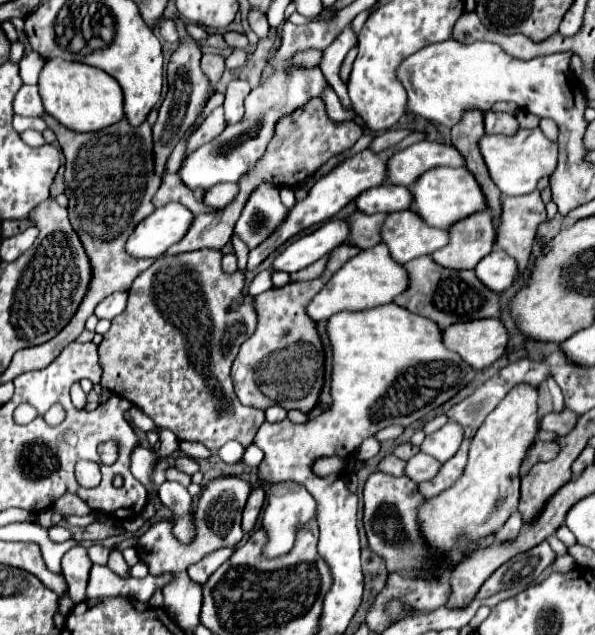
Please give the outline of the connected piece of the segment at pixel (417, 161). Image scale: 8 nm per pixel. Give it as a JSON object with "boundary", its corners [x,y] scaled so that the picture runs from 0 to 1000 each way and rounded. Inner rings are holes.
{"boundary":[[[703,222],[686,228],[676,238],[666,238],[649,257],[649,288],[689,294],[713,269],[726,263],[776,263],[780,247],[763,235],[743,225]]]}

